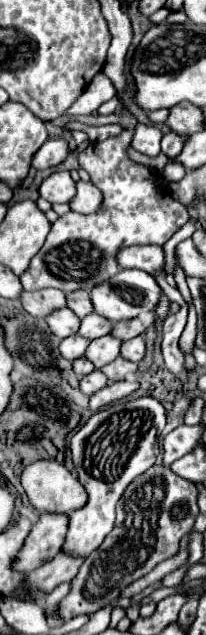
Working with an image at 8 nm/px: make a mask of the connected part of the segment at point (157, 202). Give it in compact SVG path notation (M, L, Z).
M112 137L102 143L90 143L80 153L80 167L90 173L92 183L98 185L104 195L102 209L92 215L68 213L58 217L44 247L32 259L28 271L20 275L24 291L46 287L54 287L64 293L76 289L88 291L92 285L98 285L120 271L114 259L116 249L130 245L164 245L184 223L190 221L188 209L167 191L162 197L156 189L158 177L146 167L132 163L120 141L126 139Z

